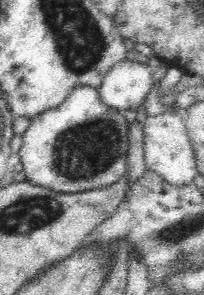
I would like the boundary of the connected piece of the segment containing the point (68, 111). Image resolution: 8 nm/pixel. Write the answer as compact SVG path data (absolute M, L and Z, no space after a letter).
M79 85L58 107L30 120L18 154L27 182L71 194L116 184L126 174L128 146L128 122L123 112L103 104L98 89Z

